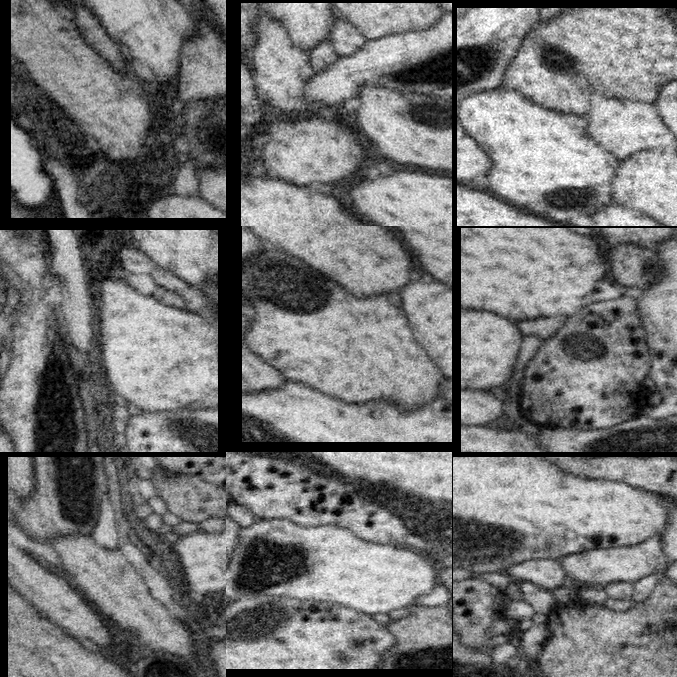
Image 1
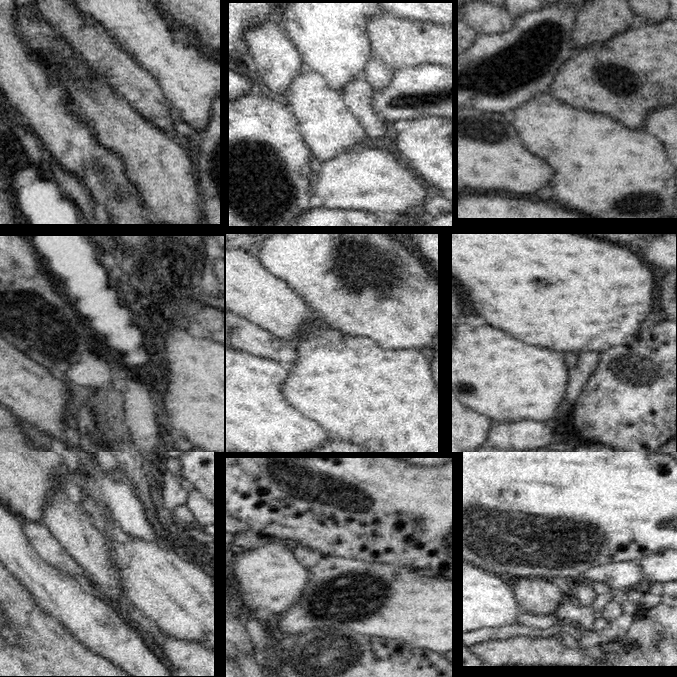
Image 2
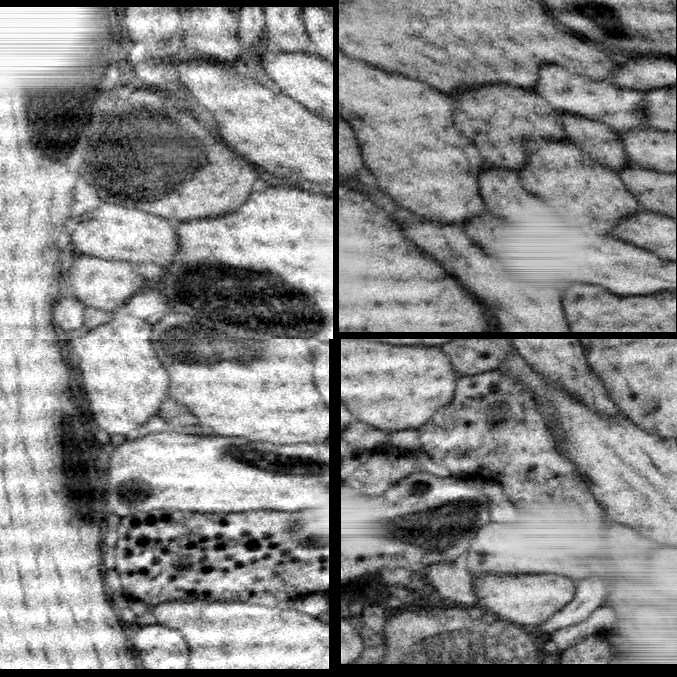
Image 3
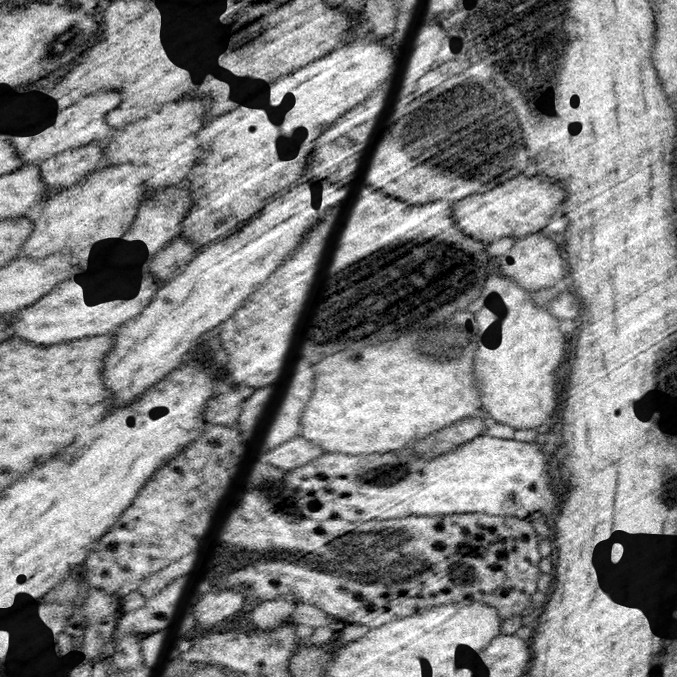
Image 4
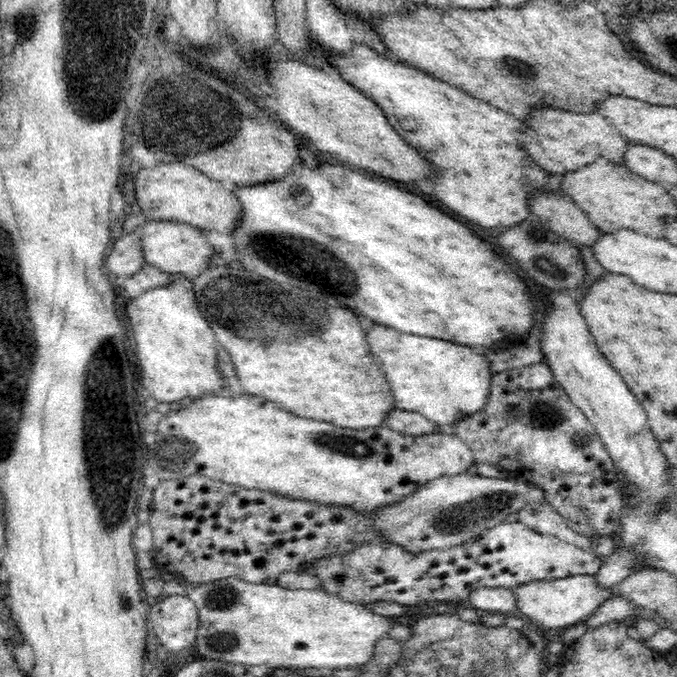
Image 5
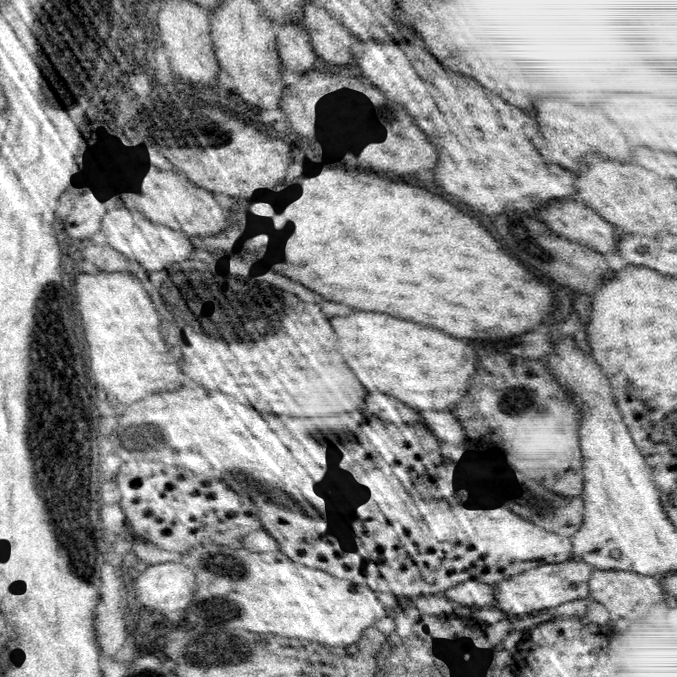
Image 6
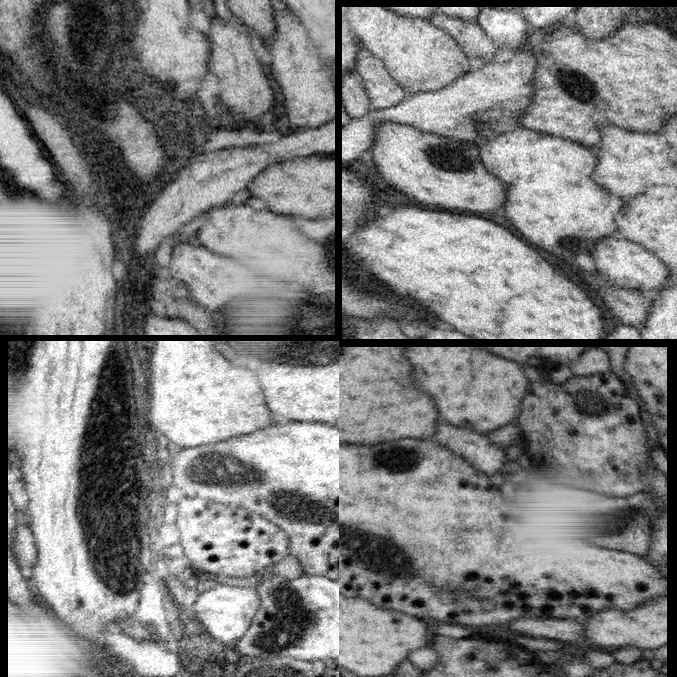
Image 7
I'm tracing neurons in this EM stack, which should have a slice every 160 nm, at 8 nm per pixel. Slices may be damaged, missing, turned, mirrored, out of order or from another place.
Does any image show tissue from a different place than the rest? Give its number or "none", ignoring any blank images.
none

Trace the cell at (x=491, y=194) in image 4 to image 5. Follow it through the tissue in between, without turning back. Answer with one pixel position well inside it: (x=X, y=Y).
(x=181, y=193)

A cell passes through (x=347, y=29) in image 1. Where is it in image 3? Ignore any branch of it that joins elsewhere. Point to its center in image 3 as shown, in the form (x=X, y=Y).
(x=282, y=13)

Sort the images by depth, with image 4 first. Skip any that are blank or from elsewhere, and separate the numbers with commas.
4, 3, 5, 6, 7, 1, 2

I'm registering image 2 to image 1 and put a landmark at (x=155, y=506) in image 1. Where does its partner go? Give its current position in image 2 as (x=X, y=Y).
(x=179, y=526)

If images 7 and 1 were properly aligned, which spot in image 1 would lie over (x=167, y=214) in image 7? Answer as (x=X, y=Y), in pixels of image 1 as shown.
(x=128, y=164)

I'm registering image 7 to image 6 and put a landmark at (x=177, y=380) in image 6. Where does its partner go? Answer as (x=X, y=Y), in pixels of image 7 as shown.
(x=231, y=409)

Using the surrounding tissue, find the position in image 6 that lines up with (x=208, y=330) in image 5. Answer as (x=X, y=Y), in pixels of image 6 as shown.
(x=146, y=315)

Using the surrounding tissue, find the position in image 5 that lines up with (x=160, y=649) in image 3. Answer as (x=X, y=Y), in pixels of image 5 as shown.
(x=164, y=625)

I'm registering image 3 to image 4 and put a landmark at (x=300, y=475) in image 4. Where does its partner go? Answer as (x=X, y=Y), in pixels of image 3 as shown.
(x=319, y=460)

